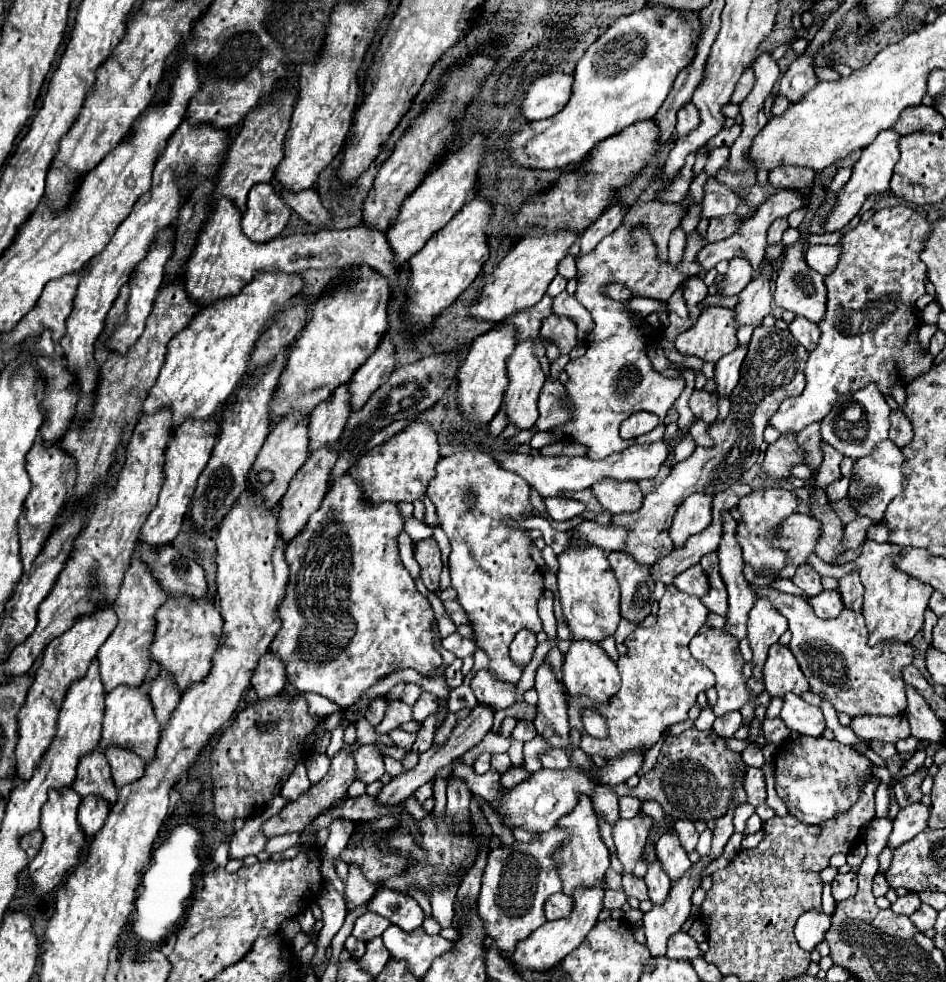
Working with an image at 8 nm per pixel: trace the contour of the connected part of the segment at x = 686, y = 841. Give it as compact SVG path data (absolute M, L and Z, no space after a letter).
M676 821L674 831L678 831L678 837L680 837L682 847L688 853L692 853L696 849L696 843L698 843L698 831L696 831L694 823L692 821Z

